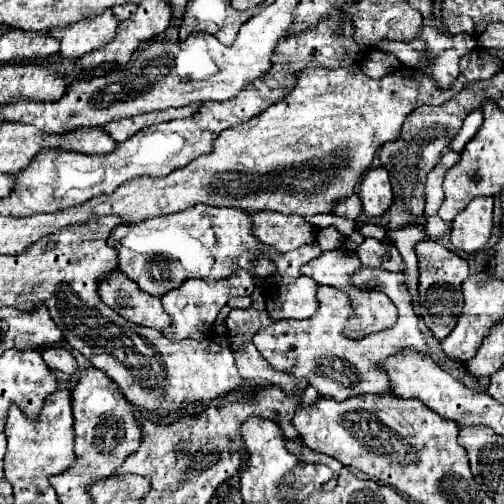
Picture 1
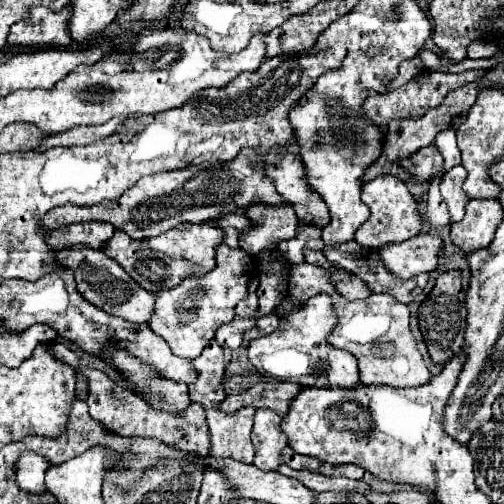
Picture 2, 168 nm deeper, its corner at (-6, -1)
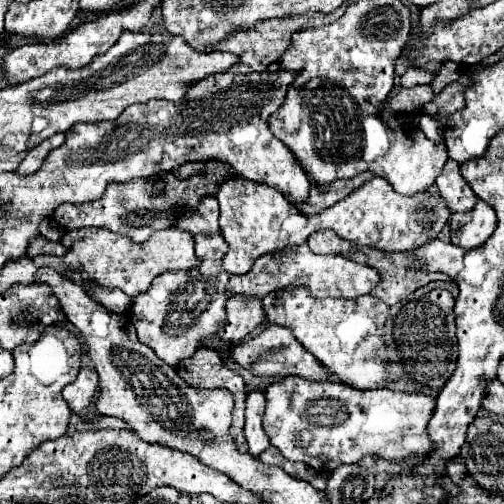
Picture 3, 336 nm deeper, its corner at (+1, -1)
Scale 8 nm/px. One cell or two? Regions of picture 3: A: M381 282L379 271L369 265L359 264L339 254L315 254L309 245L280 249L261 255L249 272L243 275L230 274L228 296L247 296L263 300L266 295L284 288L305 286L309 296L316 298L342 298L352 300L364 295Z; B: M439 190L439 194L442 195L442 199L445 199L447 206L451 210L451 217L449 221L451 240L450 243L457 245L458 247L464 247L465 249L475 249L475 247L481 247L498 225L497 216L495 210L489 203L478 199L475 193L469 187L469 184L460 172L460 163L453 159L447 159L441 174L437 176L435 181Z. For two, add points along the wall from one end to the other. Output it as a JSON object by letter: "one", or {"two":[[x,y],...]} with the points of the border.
{"A":"one","B":{"two":[[478,199],[471,210],[451,214]]}}

